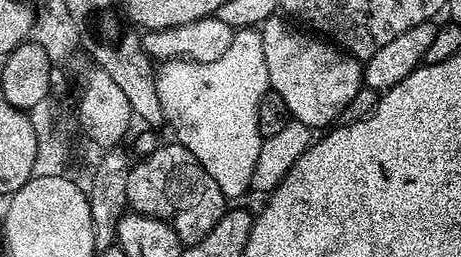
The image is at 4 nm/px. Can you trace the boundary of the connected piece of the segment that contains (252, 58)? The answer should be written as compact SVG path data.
M240 29L230 41L230 47L213 63L196 63L188 59L169 59L156 71L158 97L161 98L165 120L176 130L175 142L190 149L194 157L218 181L225 200L240 199L249 194L254 165L258 165L258 153L262 136L258 129L258 105L269 91L266 53L262 53L262 37L259 30Z

